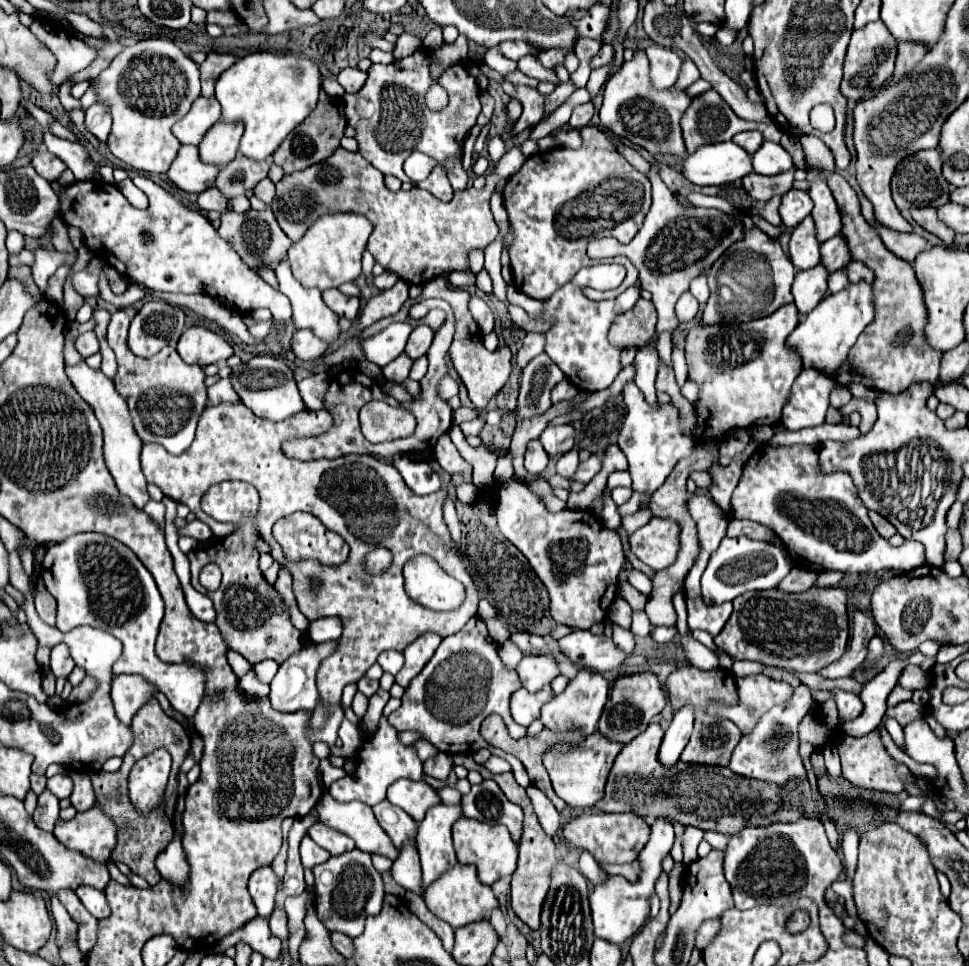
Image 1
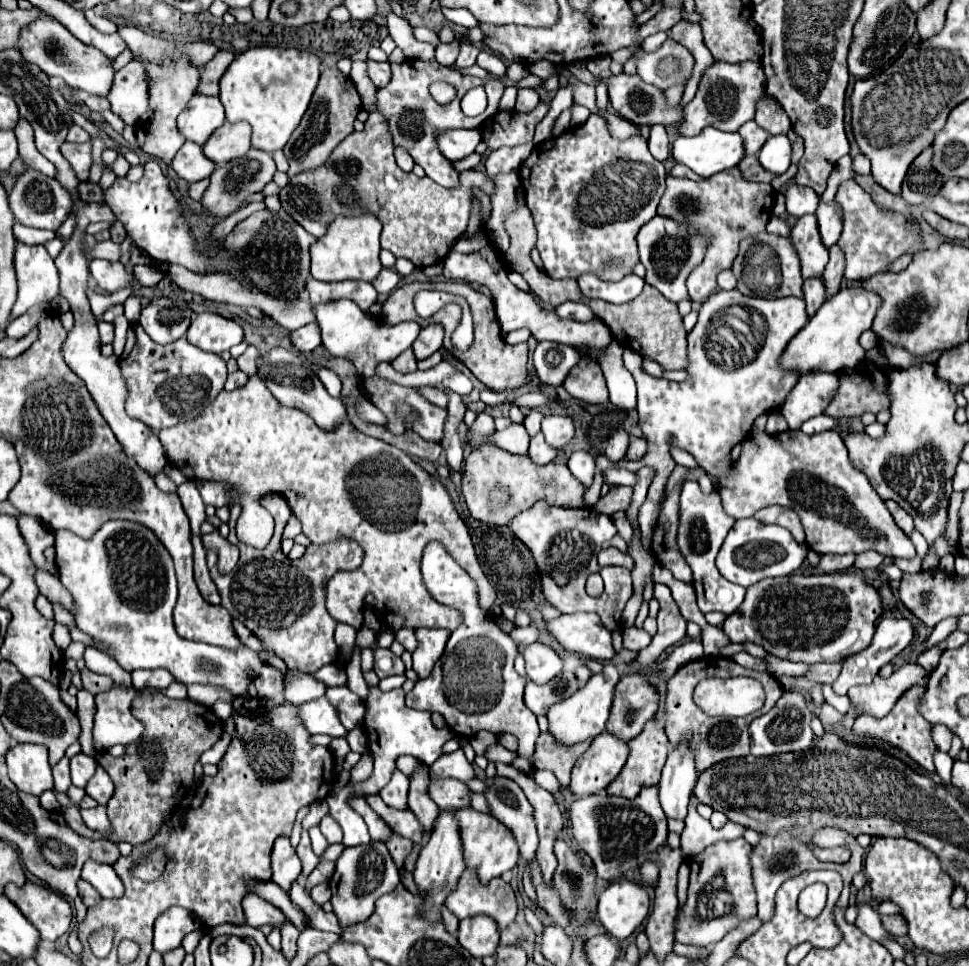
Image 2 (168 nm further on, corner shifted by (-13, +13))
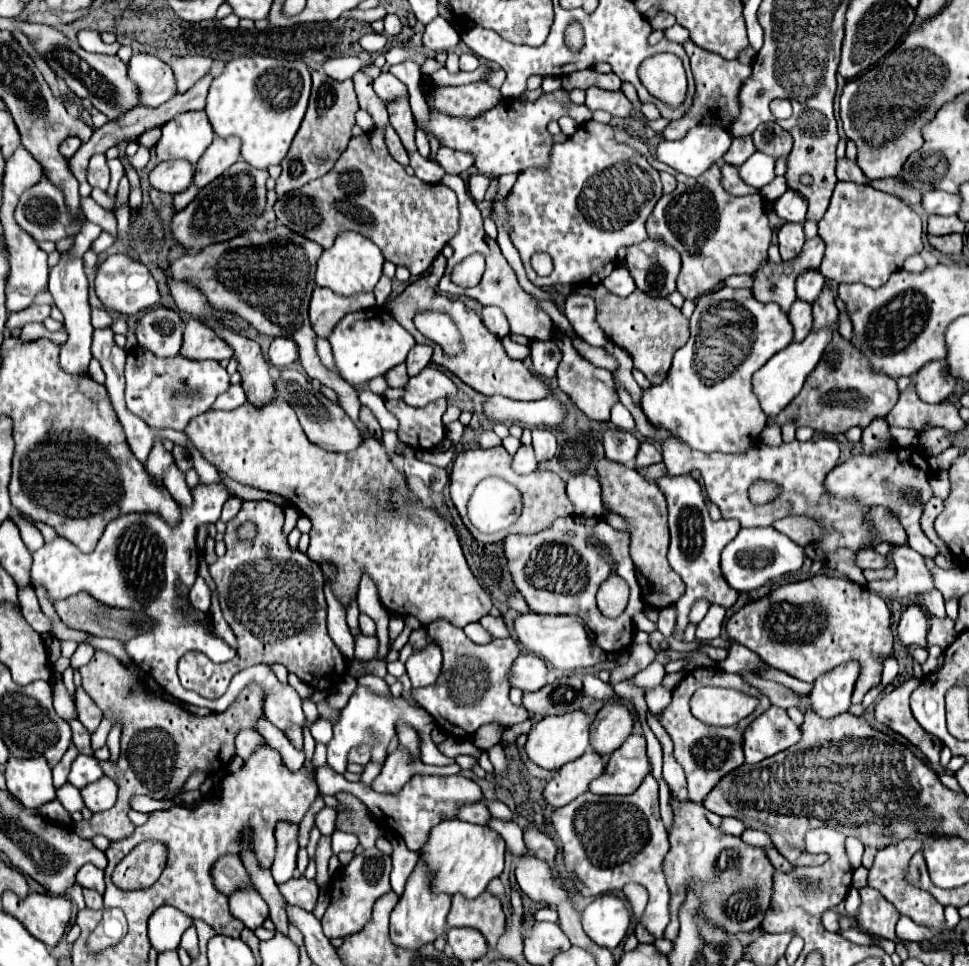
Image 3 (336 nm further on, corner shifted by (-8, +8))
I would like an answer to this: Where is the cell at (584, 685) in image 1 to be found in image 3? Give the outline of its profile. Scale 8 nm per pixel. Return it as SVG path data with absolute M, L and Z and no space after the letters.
M572 711L566 715L558 715L558 717L544 717L528 733L528 741L524 745L528 759L534 765L548 769L548 771L556 771L562 765L578 759L590 745L590 733L588 733L590 721L592 719L584 715L582 711Z

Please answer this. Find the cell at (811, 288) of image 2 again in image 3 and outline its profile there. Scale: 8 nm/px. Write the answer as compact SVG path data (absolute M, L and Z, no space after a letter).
M796 299L788 311L788 319L794 327L794 341L804 341L812 329L812 307L806 301Z

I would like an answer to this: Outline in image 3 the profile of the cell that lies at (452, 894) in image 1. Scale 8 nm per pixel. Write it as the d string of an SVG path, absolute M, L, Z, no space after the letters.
M482 893L476 899L466 899L464 895L452 897L452 909L448 915L450 927L472 927L480 931L488 947L496 947L500 935L504 933L504 911L500 901L492 893Z

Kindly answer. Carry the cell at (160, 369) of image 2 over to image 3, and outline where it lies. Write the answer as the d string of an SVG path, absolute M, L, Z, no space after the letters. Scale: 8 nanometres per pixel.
M132 349L128 351L126 359L126 405L128 409L138 415L140 419L146 421L146 425L154 429L176 429L184 431L188 421L194 419L196 415L204 413L210 409L210 405L216 401L216 397L230 387L230 375L218 361L190 361L182 355L170 357L170 359L158 359L156 355L150 355L148 351L142 349Z

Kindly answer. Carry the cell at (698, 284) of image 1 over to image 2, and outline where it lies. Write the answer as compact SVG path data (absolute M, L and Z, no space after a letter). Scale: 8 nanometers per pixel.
M723 270L719 276L717 276L717 286L721 290L733 290L735 288L735 276L731 274L731 270Z

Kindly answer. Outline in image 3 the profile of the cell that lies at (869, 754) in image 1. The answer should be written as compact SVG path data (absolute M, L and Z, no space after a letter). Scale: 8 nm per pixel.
M912 677L908 681L904 681L902 685L898 685L894 691L886 693L880 703L876 705L876 719L882 721L884 725L888 725L892 731L904 735L910 743L914 743L932 765L938 765L938 755L942 749L942 743L930 735L928 731L924 731L918 721L914 719L912 711L910 711L910 693L920 685L920 679Z

